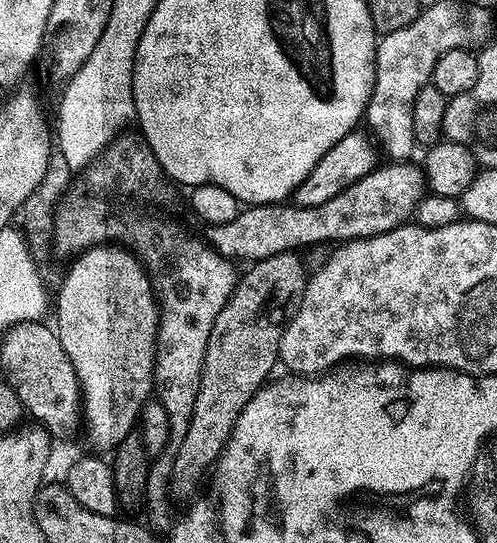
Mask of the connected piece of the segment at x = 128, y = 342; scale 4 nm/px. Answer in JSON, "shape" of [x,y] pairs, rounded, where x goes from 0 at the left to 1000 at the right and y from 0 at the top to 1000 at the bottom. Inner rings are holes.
{"shape":[[[227,448],[197,451],[191,459],[173,459],[157,473],[141,483],[135,505],[127,510],[127,519],[119,525],[119,549],[109,549],[107,573],[111,565],[111,591],[107,604],[123,624],[123,639],[131,639],[131,654],[139,654],[139,669],[147,669],[151,689],[159,700],[159,722],[163,726],[163,783],[171,792],[175,788],[175,812],[185,820],[185,829],[207,831],[215,827],[229,831],[231,825],[247,814],[254,805],[274,788],[282,773],[282,761],[300,738],[308,724],[308,703],[312,700],[312,622],[320,615],[318,587],[320,567],[312,558],[312,540],[304,534],[304,516],[298,510],[278,473],[258,464],[256,459],[237,455]]]}

